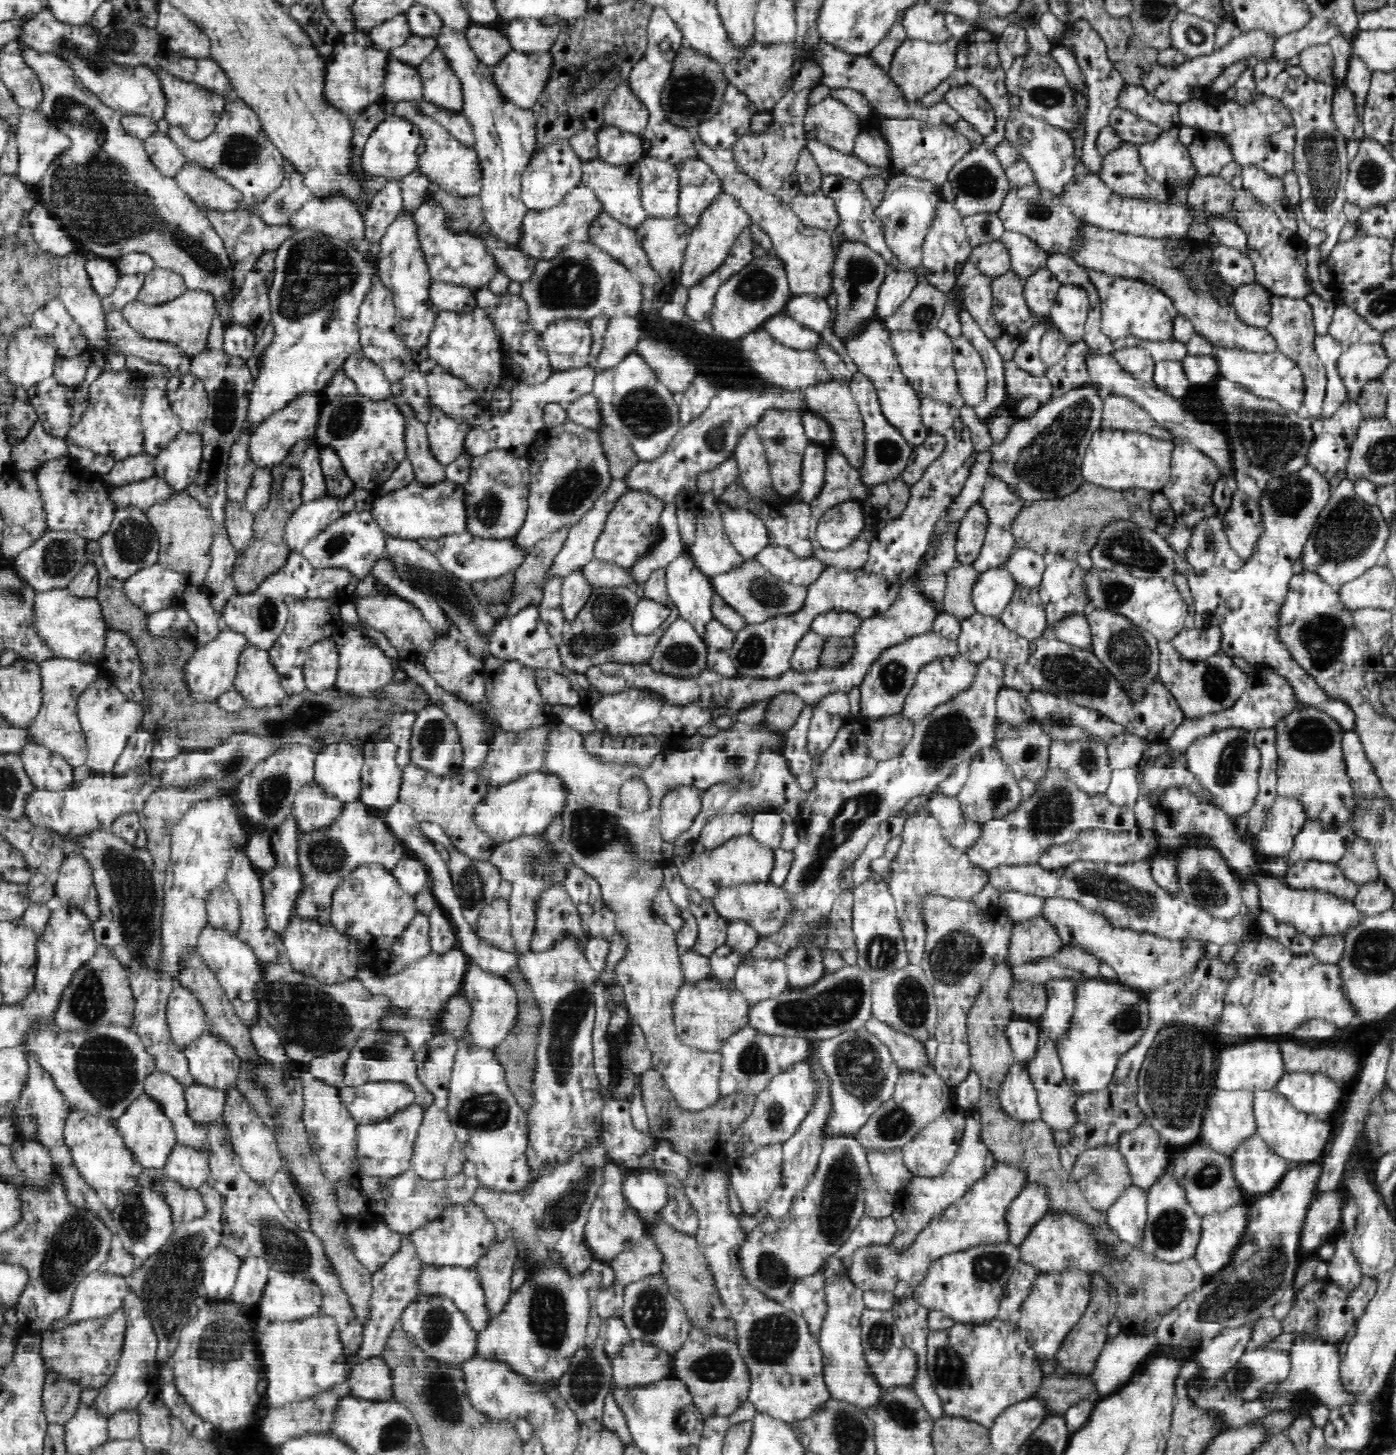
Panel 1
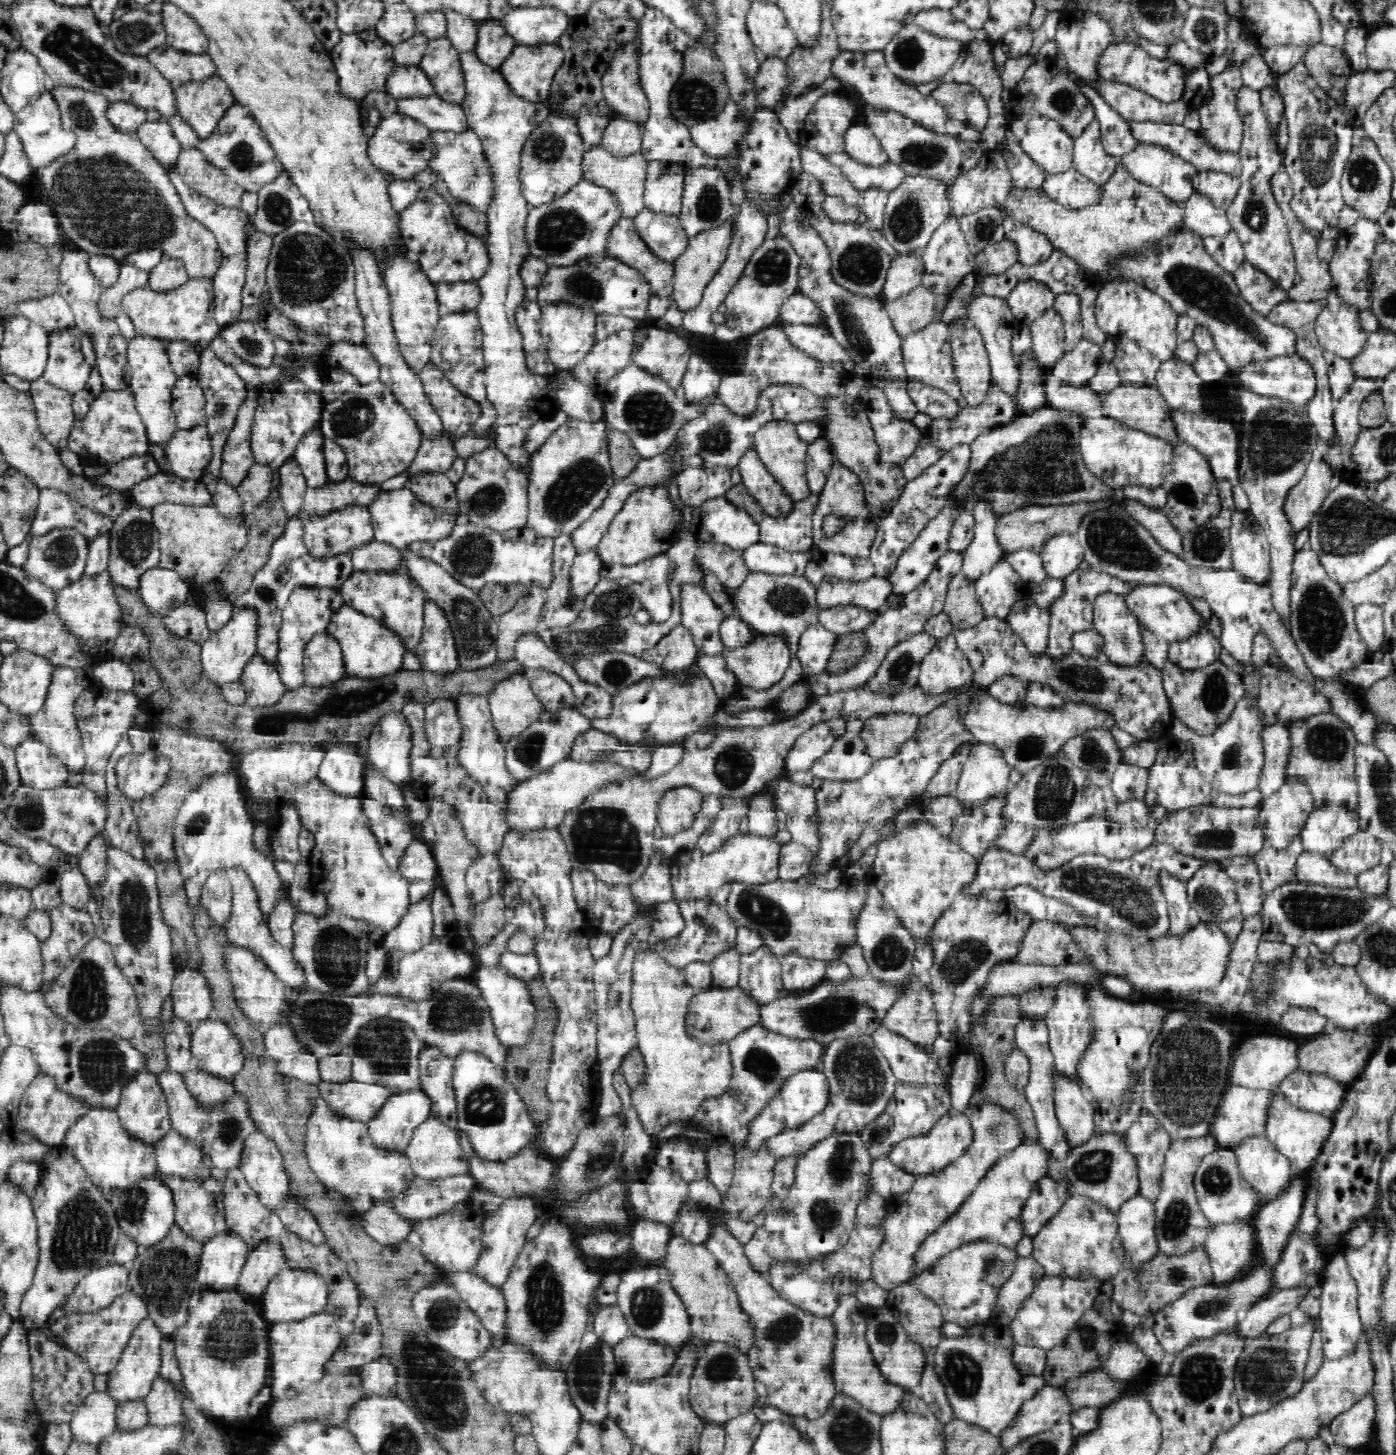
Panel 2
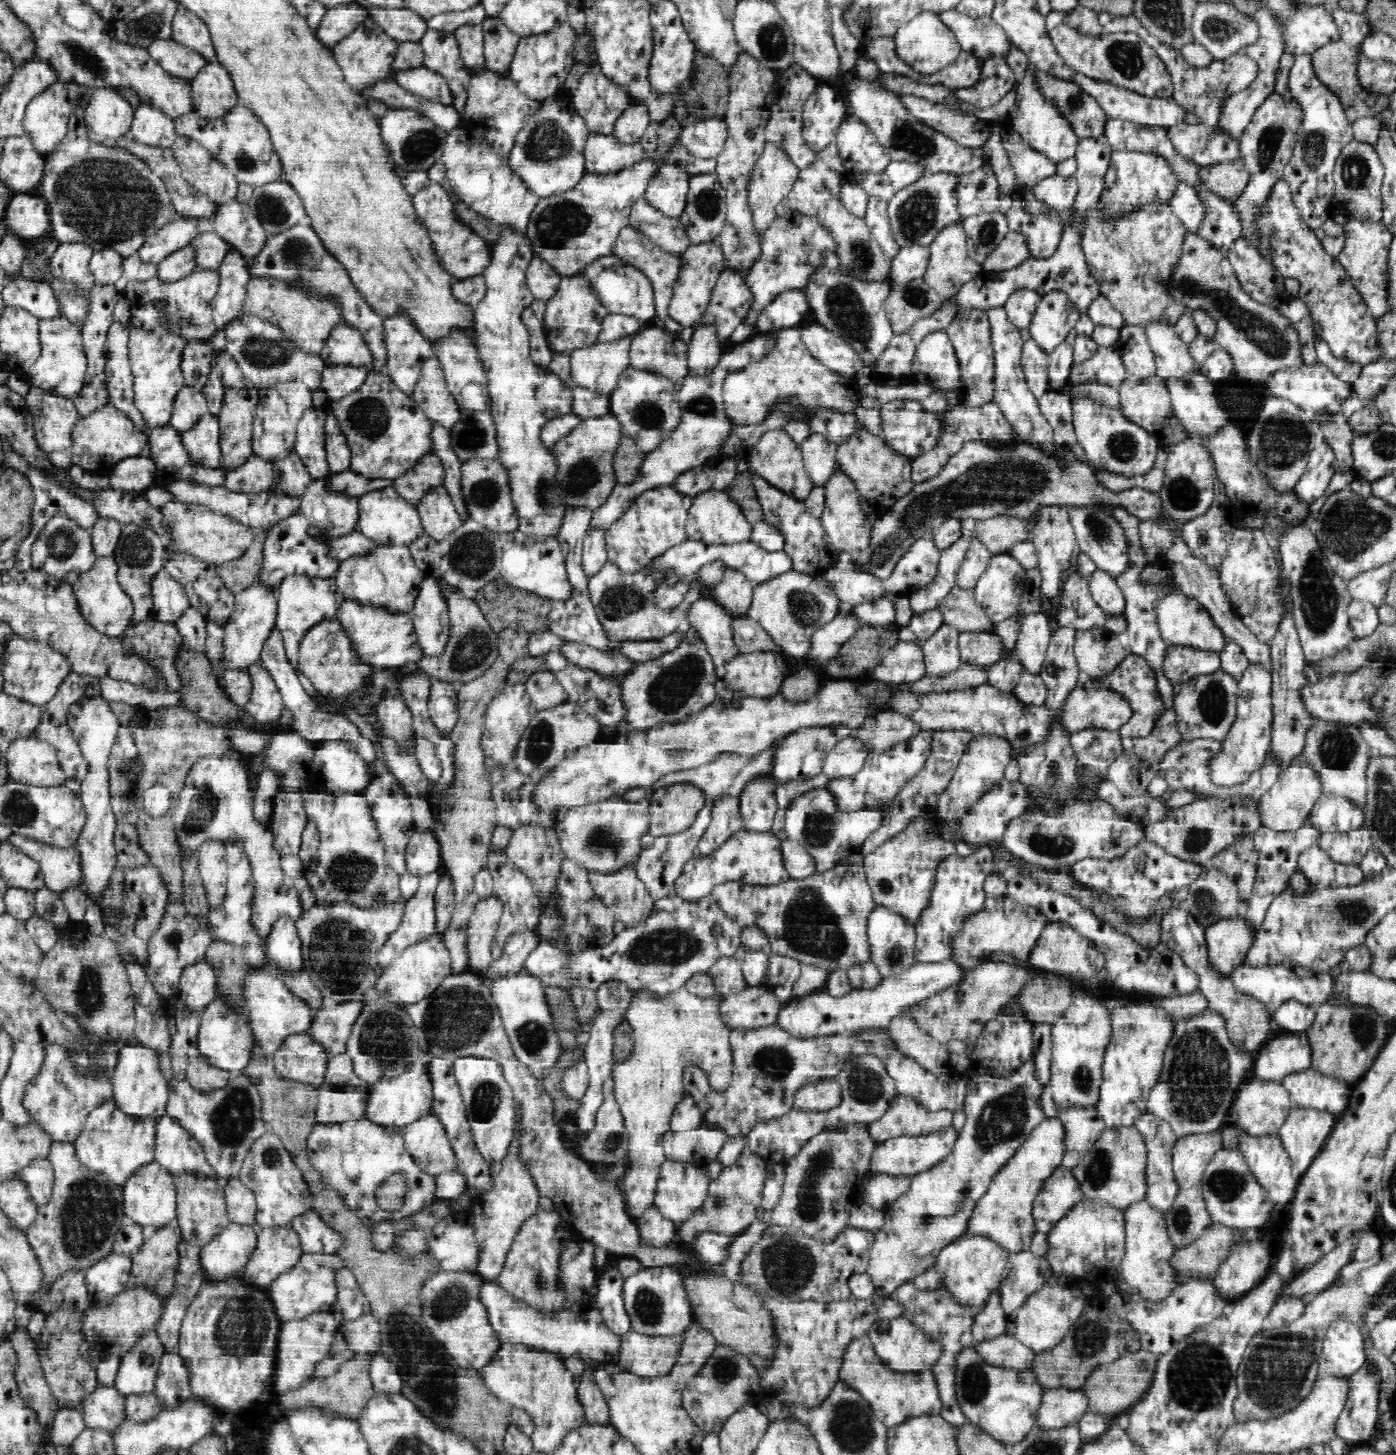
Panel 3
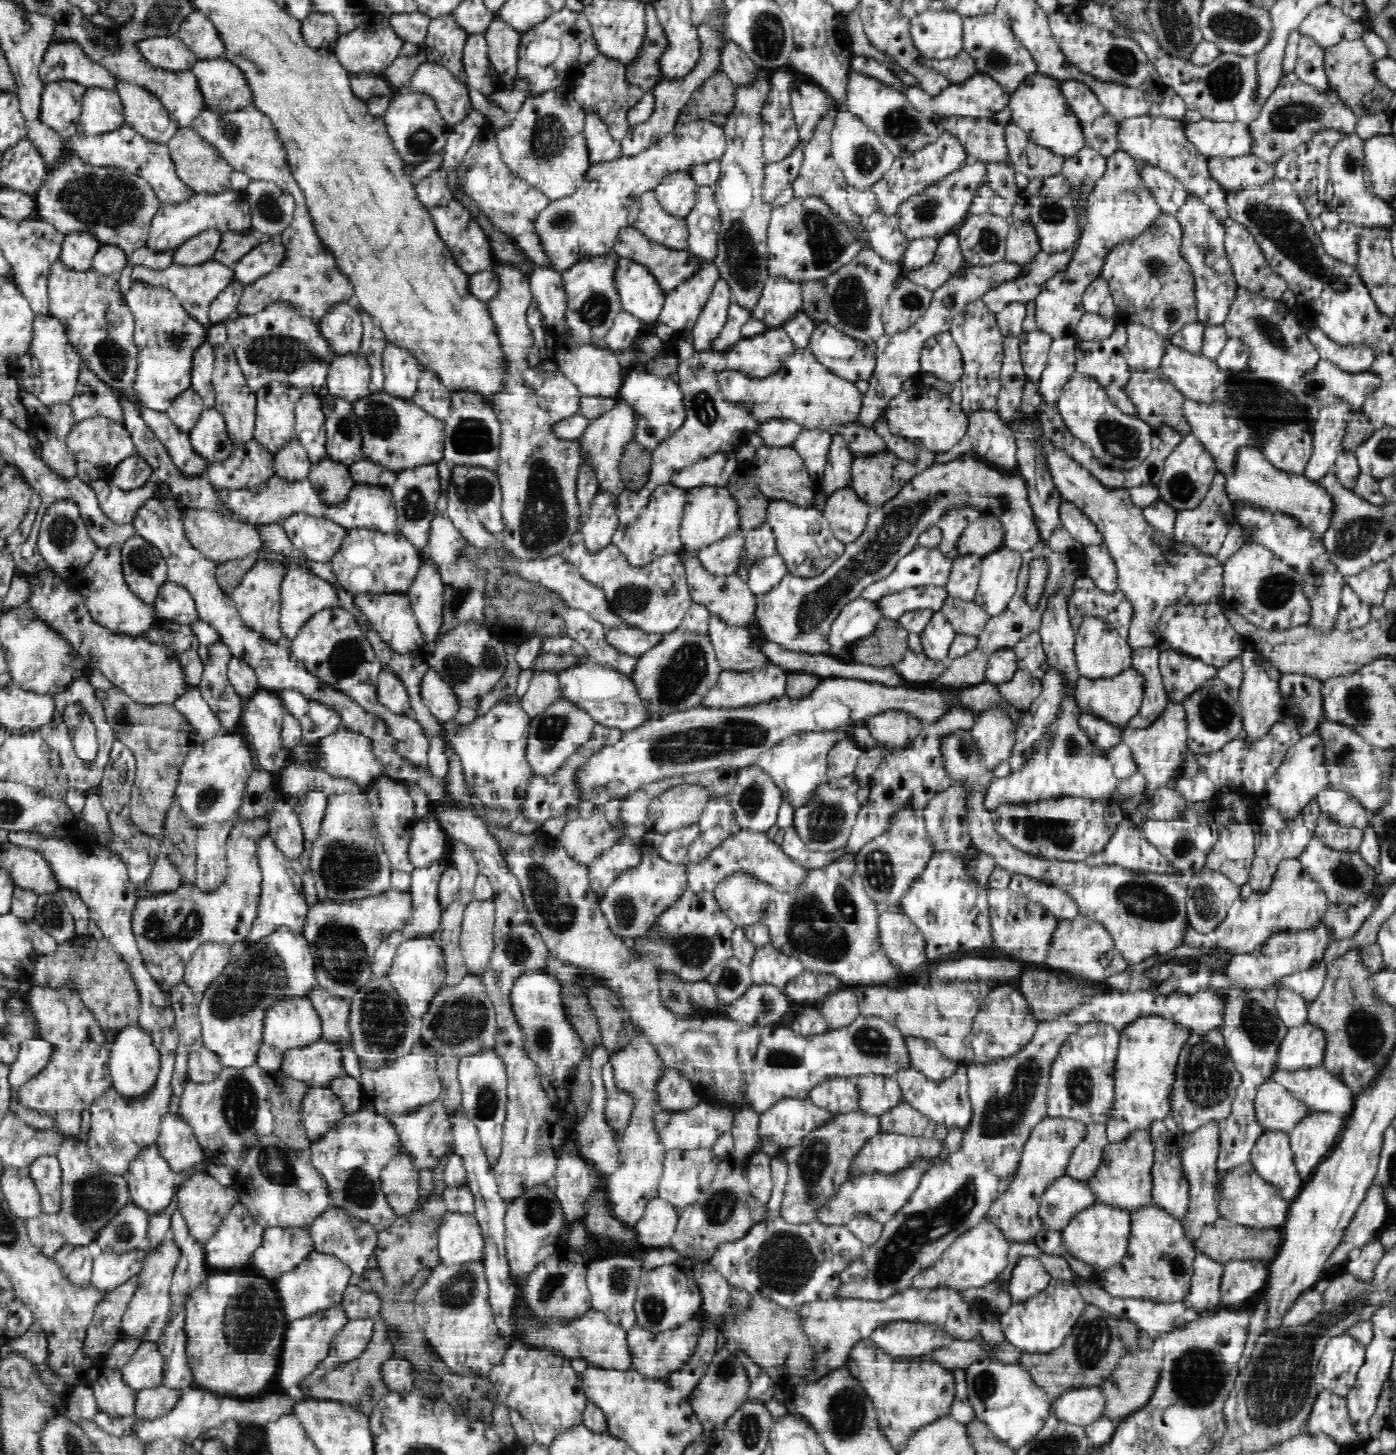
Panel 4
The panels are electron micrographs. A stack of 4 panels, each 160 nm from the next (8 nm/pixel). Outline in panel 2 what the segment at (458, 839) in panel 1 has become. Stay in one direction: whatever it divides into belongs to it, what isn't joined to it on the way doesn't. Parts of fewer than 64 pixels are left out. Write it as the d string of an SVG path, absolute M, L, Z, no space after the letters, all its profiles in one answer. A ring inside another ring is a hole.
M451 747L444 758L438 758L429 755L414 758L410 763L410 774L409 774L409 786L415 792L412 794L414 800L418 802L443 802L453 808L453 816L457 818L459 825L463 829L465 840L476 849L479 857L488 857L489 854L497 854L503 843L503 836L508 832L507 826L503 821L504 808L500 807L498 803L493 803L488 799L484 787L479 782L476 782L468 773L465 768L457 761L456 747Z

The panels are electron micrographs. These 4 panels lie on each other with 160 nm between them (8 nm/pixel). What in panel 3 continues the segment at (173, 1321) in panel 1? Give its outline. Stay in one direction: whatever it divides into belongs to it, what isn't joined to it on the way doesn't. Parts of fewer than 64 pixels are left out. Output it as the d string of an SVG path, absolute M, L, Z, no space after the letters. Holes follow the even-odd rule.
M176 1220L170 1224L162 1226L156 1231L142 1246L131 1256L131 1274L124 1289L141 1287L159 1298L163 1308L168 1304L170 1296L176 1292L176 1276L178 1276L178 1266L180 1266L180 1254L178 1244L180 1233Z

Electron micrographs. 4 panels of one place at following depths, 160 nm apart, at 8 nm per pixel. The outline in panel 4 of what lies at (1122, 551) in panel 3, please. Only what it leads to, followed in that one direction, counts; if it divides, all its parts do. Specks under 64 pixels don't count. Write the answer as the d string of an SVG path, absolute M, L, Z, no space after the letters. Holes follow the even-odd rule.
M1065 500L1060 510L1062 526L1083 547L1106 546L1104 535L1098 531L1096 523L1092 522L1092 519L1084 514L1084 511L1080 510L1073 502Z

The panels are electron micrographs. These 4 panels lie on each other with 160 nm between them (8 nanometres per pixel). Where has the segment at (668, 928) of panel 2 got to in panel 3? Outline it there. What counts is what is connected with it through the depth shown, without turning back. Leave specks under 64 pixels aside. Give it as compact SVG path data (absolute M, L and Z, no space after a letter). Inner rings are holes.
M634 865L612 874L589 871L587 877L596 896L612 911L613 920L621 922L625 929L650 918L655 899L635 877Z

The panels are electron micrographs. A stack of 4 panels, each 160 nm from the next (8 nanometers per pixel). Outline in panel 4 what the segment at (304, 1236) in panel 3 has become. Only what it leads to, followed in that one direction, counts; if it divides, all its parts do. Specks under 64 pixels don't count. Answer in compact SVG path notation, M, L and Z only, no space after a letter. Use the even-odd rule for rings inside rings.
M331 1205L320 1216L314 1218L306 1229L312 1237L314 1251L337 1256L353 1270L355 1279L360 1281L366 1262L376 1248L378 1232L372 1225L360 1222L352 1218L346 1210Z

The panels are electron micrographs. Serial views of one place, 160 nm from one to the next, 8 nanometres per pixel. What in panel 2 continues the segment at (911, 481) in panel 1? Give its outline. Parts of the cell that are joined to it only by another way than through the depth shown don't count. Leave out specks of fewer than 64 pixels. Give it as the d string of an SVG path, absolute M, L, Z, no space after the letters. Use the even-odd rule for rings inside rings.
M991 382L985 399L976 406L962 409L956 420L944 420L943 418L932 420L931 425L921 432L920 440L912 456L908 457L906 462L900 466L903 475L908 481L914 480L925 468L932 466L939 458L942 458L954 445L970 445L980 433L1000 427L1018 415L1015 400L1004 392L996 382Z

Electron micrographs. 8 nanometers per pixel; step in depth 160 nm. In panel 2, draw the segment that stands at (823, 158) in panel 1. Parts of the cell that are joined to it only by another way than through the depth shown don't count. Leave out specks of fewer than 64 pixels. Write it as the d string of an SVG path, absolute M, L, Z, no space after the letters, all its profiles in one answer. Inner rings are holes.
M846 152L830 153L824 156L826 163L836 166L858 191L880 187L888 192L900 186L902 180L906 178L904 170L890 162L874 167L856 162Z

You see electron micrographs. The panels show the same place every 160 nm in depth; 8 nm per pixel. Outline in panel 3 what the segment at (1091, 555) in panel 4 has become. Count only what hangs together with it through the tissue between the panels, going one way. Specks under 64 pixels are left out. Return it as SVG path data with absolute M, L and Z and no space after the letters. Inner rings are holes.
M1096 569L1089 577L1089 590L1104 615L1112 619L1122 619L1127 614L1126 600L1122 590L1118 587L1117 580L1103 570Z

